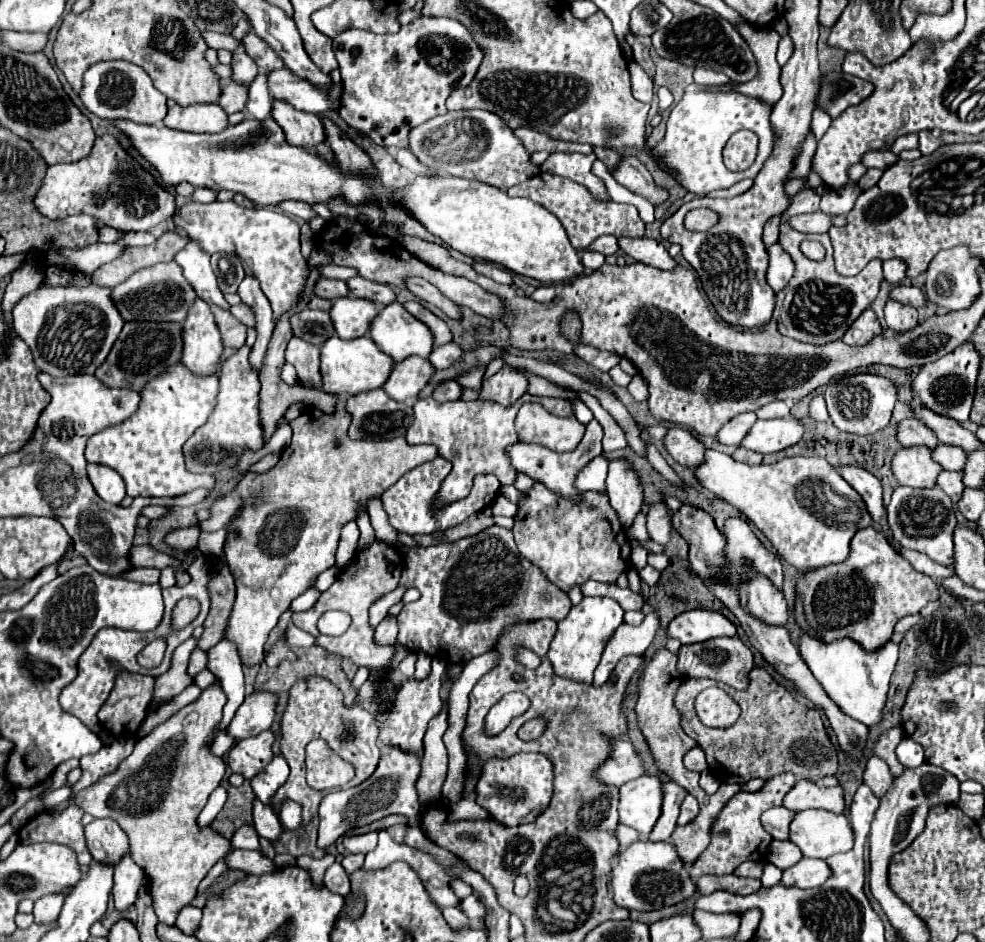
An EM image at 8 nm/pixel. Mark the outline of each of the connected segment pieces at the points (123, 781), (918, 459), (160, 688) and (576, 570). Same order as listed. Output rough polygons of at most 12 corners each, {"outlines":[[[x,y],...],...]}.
{"outlines":[[[216,682],[76,800],[116,820],[176,924],[220,858],[276,868],[196,824],[226,772]],[[926,446],[902,448],[892,472],[902,486],[934,488],[944,468]],[[196,638],[174,650],[170,672],[156,678],[152,704],[174,698],[192,678],[186,666]],[[534,484],[518,504],[524,558],[568,592],[616,584],[630,542],[606,494],[574,504]]]}

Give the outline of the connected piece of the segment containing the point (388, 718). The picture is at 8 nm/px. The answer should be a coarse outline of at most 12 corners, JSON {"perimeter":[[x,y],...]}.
{"perimeter":[[444,660],[426,680],[400,682],[390,712],[378,712],[378,742],[423,756],[440,696]]}

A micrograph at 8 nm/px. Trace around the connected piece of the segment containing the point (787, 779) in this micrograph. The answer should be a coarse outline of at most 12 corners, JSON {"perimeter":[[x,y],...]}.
{"perimeter":[[794,774],[740,792],[712,826],[690,876],[732,874],[764,860],[772,836],[760,816],[782,806]]}

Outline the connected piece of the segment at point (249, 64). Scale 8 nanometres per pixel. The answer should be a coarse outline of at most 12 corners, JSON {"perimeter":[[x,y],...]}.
{"perimeter":[[240,44],[232,56],[234,80],[252,84],[258,66]]}

